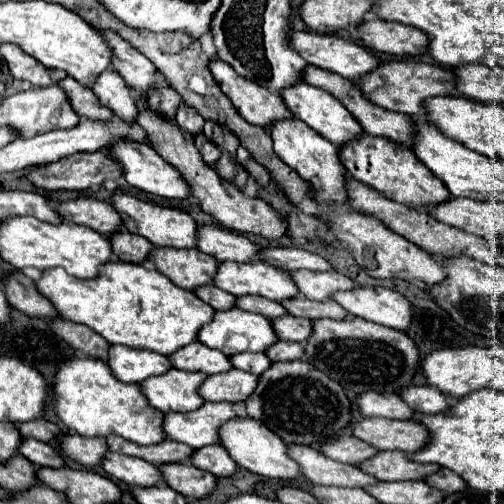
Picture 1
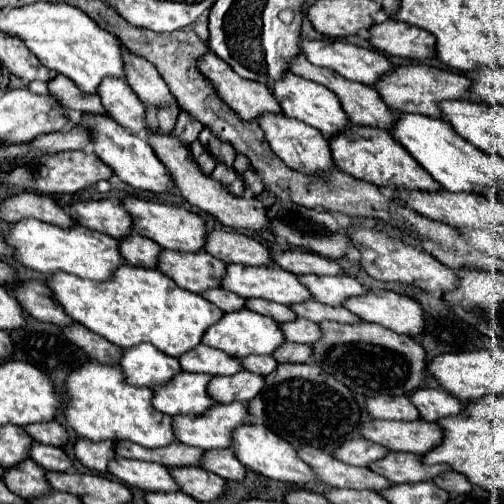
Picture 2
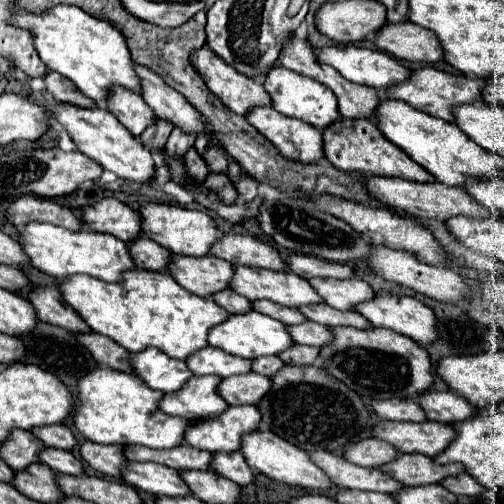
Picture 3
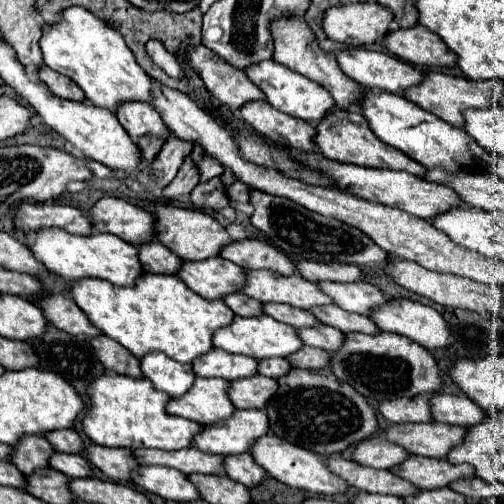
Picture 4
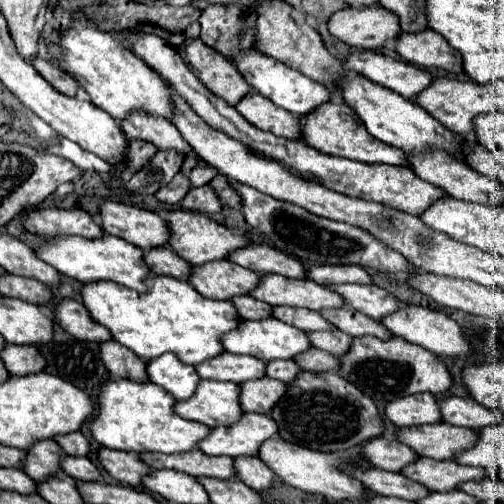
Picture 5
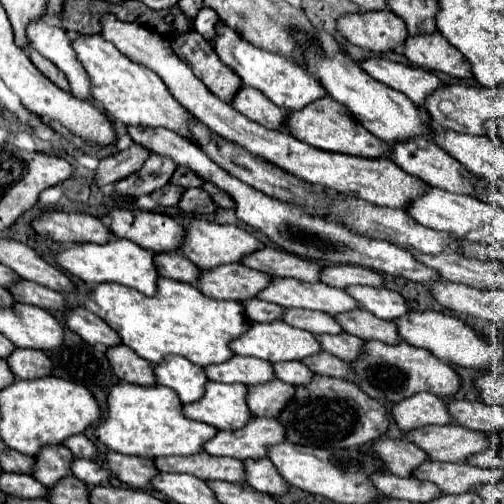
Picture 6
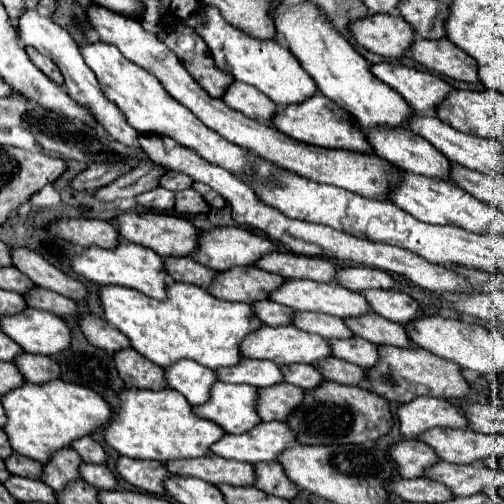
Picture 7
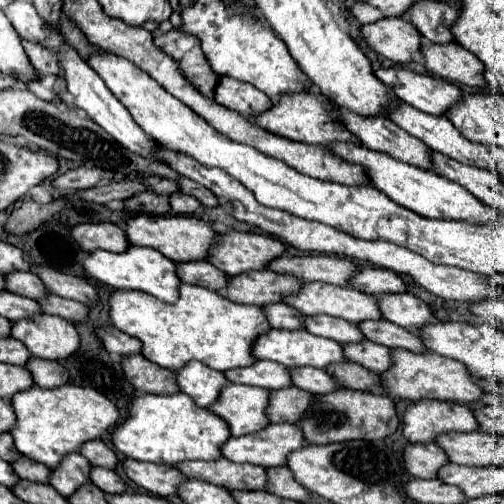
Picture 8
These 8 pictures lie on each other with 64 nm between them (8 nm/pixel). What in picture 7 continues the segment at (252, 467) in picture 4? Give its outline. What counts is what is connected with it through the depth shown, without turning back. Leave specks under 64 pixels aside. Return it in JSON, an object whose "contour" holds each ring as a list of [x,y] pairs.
{"contour":[[[278,462],[272,464],[256,464],[256,488],[264,490],[266,494],[280,496],[286,500],[292,500],[298,496],[298,486],[288,480],[284,468]]]}

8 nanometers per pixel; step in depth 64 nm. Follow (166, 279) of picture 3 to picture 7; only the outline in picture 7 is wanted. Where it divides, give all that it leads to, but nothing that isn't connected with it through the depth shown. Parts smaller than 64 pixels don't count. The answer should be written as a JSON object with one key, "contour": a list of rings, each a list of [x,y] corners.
{"contour":[[[170,282],[166,300],[152,300],[124,286],[104,286],[100,300],[106,322],[126,334],[136,352],[162,368],[182,358],[196,360],[212,370],[236,366],[244,358],[240,344],[264,324],[250,304],[218,300],[208,290],[182,282]]]}

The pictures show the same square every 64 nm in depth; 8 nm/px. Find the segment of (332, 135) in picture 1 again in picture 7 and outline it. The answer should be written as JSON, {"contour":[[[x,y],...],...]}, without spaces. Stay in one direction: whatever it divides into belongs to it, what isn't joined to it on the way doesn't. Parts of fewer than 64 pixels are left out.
{"contour":[[[202,4],[198,14],[204,18],[204,24],[194,28],[196,34],[210,48],[210,54],[212,54],[216,66],[222,72],[234,76],[234,80],[240,80],[244,84],[258,88],[270,100],[274,100],[278,106],[298,104],[298,102],[302,102],[318,92],[316,82],[304,72],[300,62],[278,40],[256,40],[256,38],[248,36],[244,30],[238,30],[236,26],[228,24],[218,14],[218,8],[212,8],[206,4]]]}

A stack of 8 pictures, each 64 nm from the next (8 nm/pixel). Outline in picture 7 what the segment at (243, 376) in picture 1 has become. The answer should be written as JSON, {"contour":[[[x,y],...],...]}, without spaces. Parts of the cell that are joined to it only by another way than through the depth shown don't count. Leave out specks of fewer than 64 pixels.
{"contour":[[[286,382],[270,388],[260,388],[258,400],[260,418],[264,422],[288,420],[288,416],[296,410],[296,406],[300,406],[300,400],[304,400],[304,390]]]}

